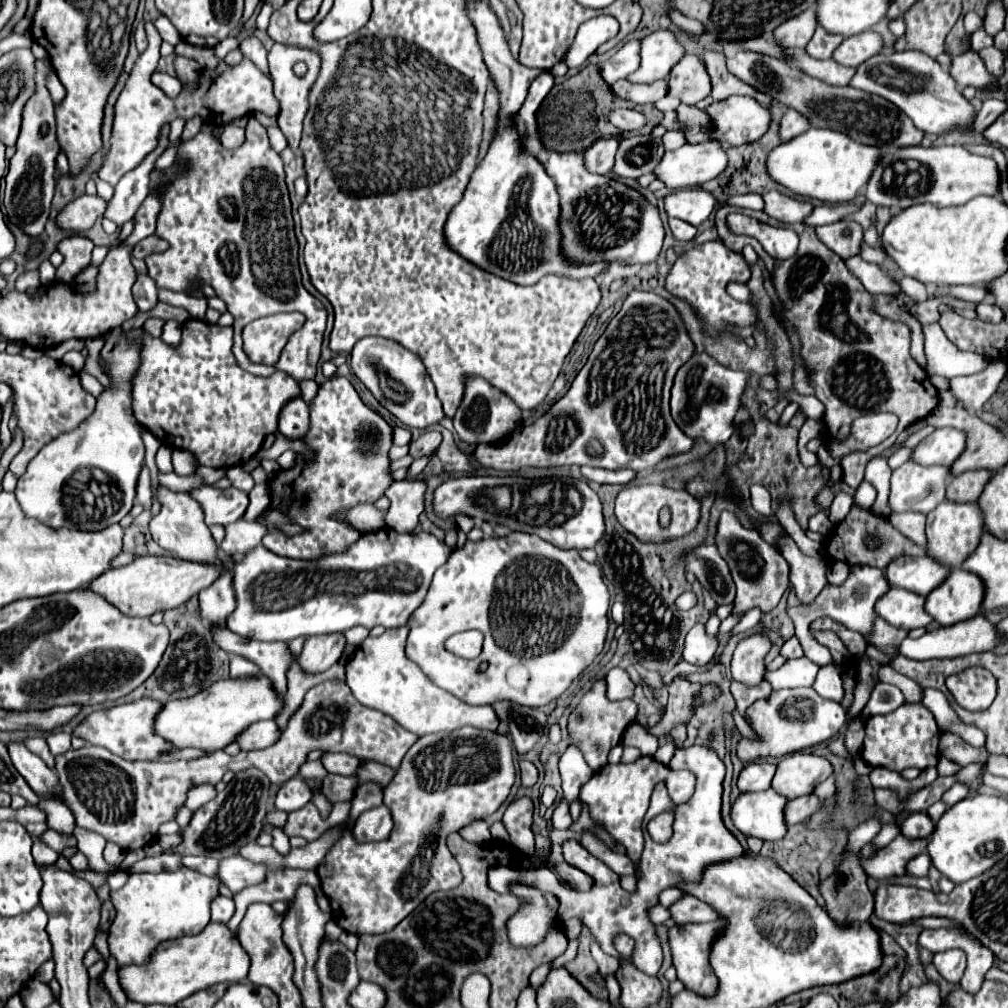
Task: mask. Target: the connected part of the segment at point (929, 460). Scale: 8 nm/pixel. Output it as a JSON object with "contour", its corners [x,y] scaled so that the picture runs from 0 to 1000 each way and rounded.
{"contour":[[[934,424],[928,426],[922,434],[918,434],[906,449],[906,457],[914,461],[943,461],[959,441],[959,430],[945,426],[945,424]]]}

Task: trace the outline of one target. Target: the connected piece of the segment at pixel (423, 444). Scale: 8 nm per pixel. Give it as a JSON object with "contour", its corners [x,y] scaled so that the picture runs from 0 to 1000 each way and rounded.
{"contour":[[[422,428],[416,436],[406,439],[406,451],[408,453],[426,453],[432,449],[436,439],[438,439],[436,428]]]}

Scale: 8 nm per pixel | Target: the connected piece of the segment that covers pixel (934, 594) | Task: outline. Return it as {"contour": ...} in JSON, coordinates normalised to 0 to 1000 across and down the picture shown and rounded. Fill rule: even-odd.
{"contour":[[[945,564],[941,572],[920,590],[918,606],[934,620],[945,620],[973,608],[975,576],[961,566]]]}

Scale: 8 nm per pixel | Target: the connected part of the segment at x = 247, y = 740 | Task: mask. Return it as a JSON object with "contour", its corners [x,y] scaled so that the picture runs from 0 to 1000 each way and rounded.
{"contour":[[[257,715],[239,727],[235,731],[235,737],[239,739],[241,745],[263,743],[263,741],[269,741],[271,737],[275,737],[277,731],[279,731],[279,723],[273,715]]]}

